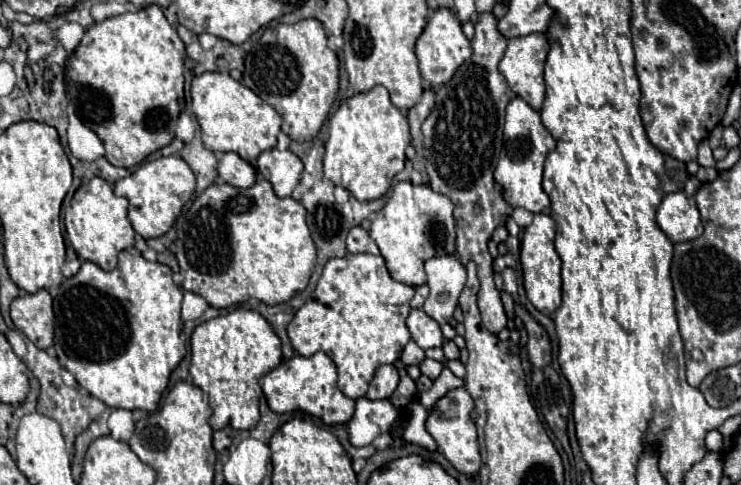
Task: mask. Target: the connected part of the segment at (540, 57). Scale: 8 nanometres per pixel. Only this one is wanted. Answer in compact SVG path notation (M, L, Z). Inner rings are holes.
M545 34L511 38L505 56L499 62L499 70L507 78L511 90L535 110L543 104L545 94L543 66L547 60L547 48L549 40Z

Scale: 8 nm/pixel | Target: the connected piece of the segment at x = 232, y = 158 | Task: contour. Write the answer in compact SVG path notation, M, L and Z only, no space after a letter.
M227 152L219 164L217 164L217 172L219 176L231 184L231 186L237 186L237 188L251 188L251 184L255 184L257 180L257 172L255 168L245 162L239 154L235 152Z

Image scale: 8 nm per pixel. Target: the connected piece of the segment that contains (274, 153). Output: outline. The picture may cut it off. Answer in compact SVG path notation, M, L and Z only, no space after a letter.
M267 150L257 158L257 172L271 182L279 198L291 196L301 180L303 162L289 150Z

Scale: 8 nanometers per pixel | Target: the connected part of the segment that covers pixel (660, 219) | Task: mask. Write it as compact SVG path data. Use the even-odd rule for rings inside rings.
M683 190L667 194L657 210L657 224L659 228L669 236L671 242L687 242L693 240L695 236L703 234L703 224L701 224L701 216L697 210L697 204L693 200L693 196L687 196Z

